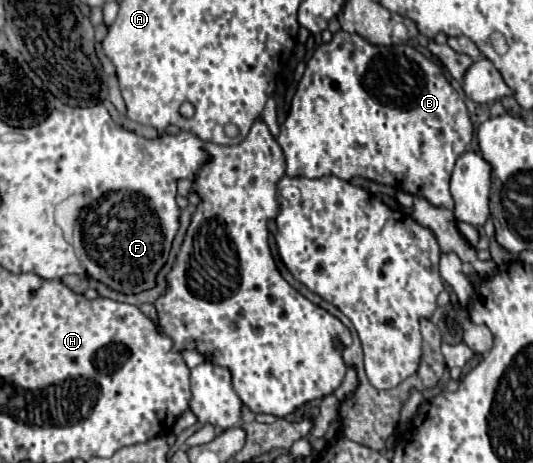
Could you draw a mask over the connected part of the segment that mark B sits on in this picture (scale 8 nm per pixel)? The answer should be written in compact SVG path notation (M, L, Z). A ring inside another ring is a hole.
M339 30L337 34L333 34L333 40L329 44L321 44L315 54L311 56L311 60L307 62L307 70L297 86L297 92L293 96L291 102L291 112L287 116L287 120L281 126L281 134L277 138L279 146L283 148L285 160L287 160L287 176L305 176L305 178L323 178L323 176L337 176L341 180L351 180L355 176L379 182L379 184L387 184L393 186L397 190L409 192L413 196L423 196L427 198L433 206L443 206L443 208L453 208L453 198L449 192L449 178L455 166L455 160L467 152L471 148L471 138L473 138L473 126L467 114L467 106L461 100L461 96L453 90L453 86L447 82L447 78L443 76L443 70L431 62L429 58L425 58L419 50L415 50L409 44L395 44L395 46L375 46L371 42L367 42L365 38L357 36L357 34L349 34Z

